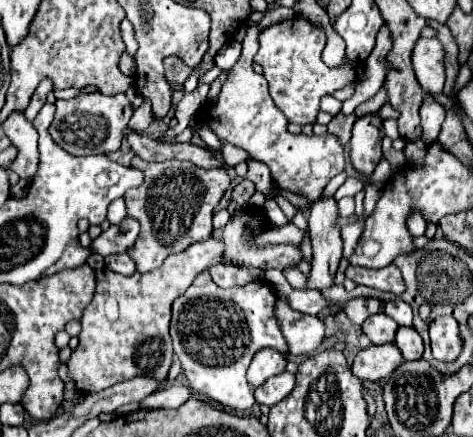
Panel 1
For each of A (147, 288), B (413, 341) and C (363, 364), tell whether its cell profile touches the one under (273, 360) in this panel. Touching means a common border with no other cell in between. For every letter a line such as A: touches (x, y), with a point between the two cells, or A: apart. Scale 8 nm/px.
A: apart
B: apart
C: apart

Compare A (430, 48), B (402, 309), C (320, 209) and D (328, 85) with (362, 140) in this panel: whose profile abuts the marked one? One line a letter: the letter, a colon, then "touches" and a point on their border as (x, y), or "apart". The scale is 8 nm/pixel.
A: apart
B: apart
C: apart
D: apart

